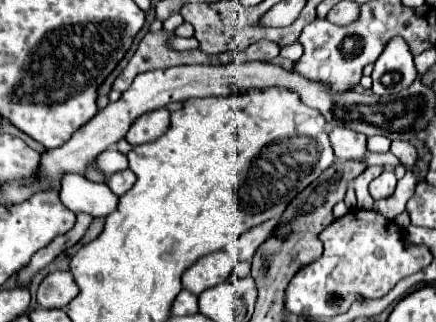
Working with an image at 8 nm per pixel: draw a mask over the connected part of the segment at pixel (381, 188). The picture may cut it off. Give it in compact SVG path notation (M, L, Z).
M384 171L382 175L378 175L372 183L370 183L370 195L374 199L386 199L394 193L396 189L396 177L392 171Z

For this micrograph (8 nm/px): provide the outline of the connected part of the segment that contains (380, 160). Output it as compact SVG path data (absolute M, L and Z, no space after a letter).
M390 151L387 153L370 153L368 152L365 156L365 164L367 166L371 165L381 165L384 166L386 164L389 164L393 167L397 167L399 165L402 165L400 163L399 159L394 156Z

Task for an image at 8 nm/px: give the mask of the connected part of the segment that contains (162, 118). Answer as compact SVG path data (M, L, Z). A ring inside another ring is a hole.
M156 109L134 121L130 131L126 133L126 141L130 145L144 145L144 143L150 143L162 137L162 133L166 133L168 127L170 127L168 109Z

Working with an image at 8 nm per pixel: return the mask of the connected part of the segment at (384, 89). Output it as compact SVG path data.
M392 37L372 71L372 91L376 95L396 95L404 87L412 85L418 77L414 55L402 37Z

